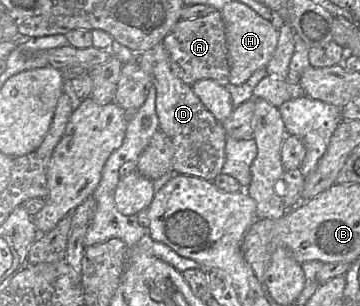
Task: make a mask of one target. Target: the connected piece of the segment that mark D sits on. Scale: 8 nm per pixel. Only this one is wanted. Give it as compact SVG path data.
M163 41L143 53L135 54L137 54L140 67L151 78L156 89L159 130L170 138L174 147L173 171L212 181L221 173L225 162L227 134L222 123L217 121L204 106L191 86L174 74Z

